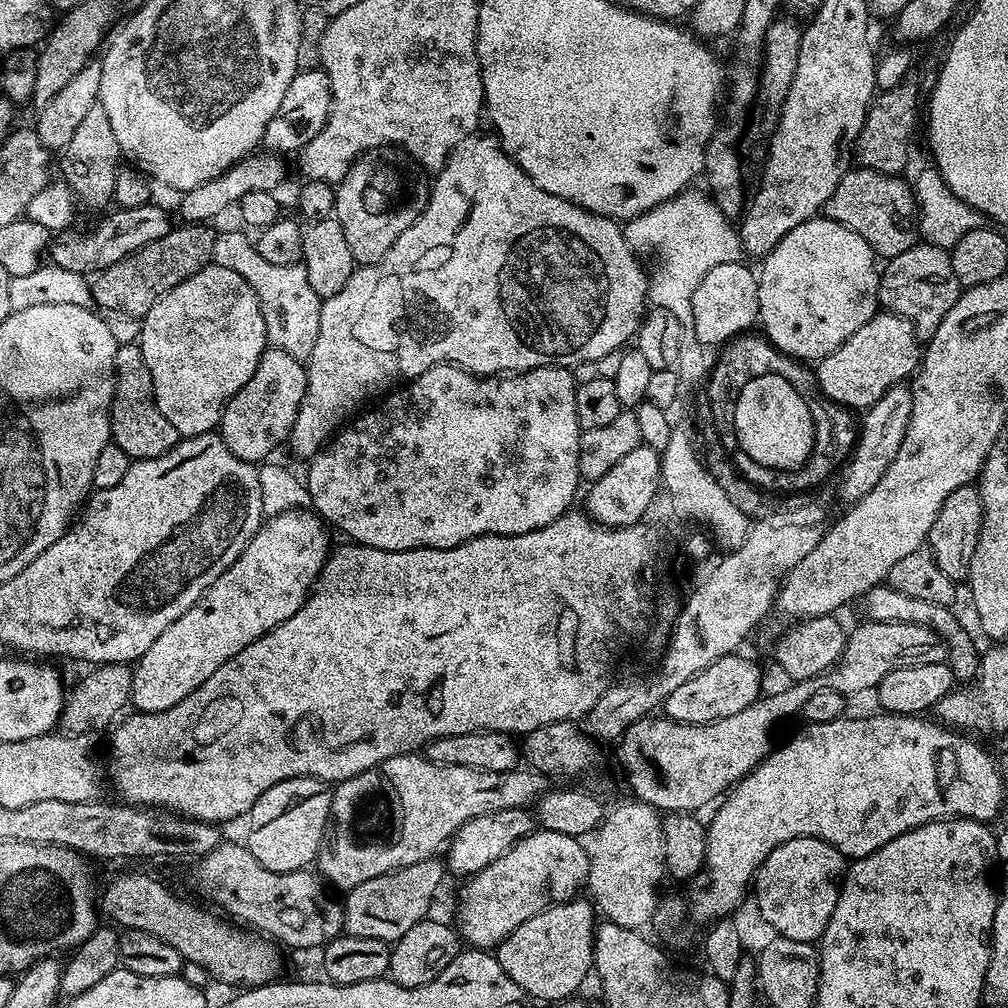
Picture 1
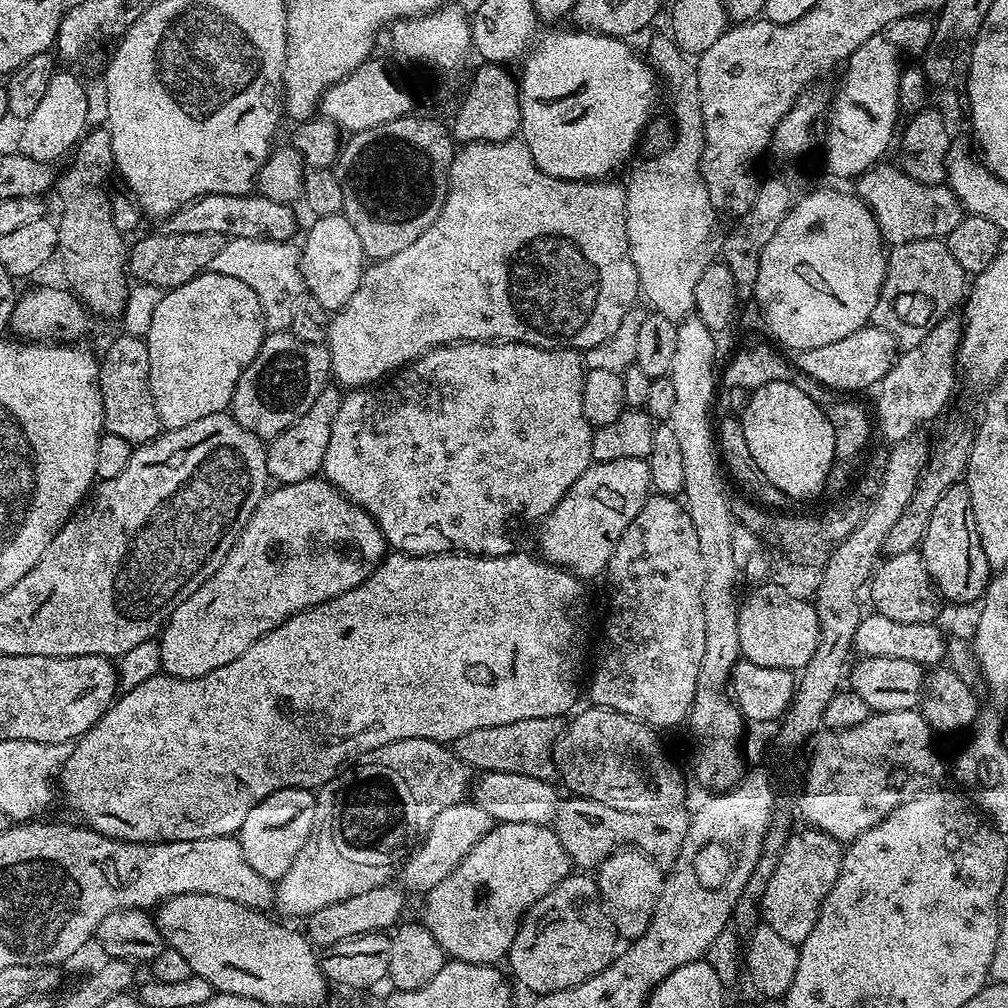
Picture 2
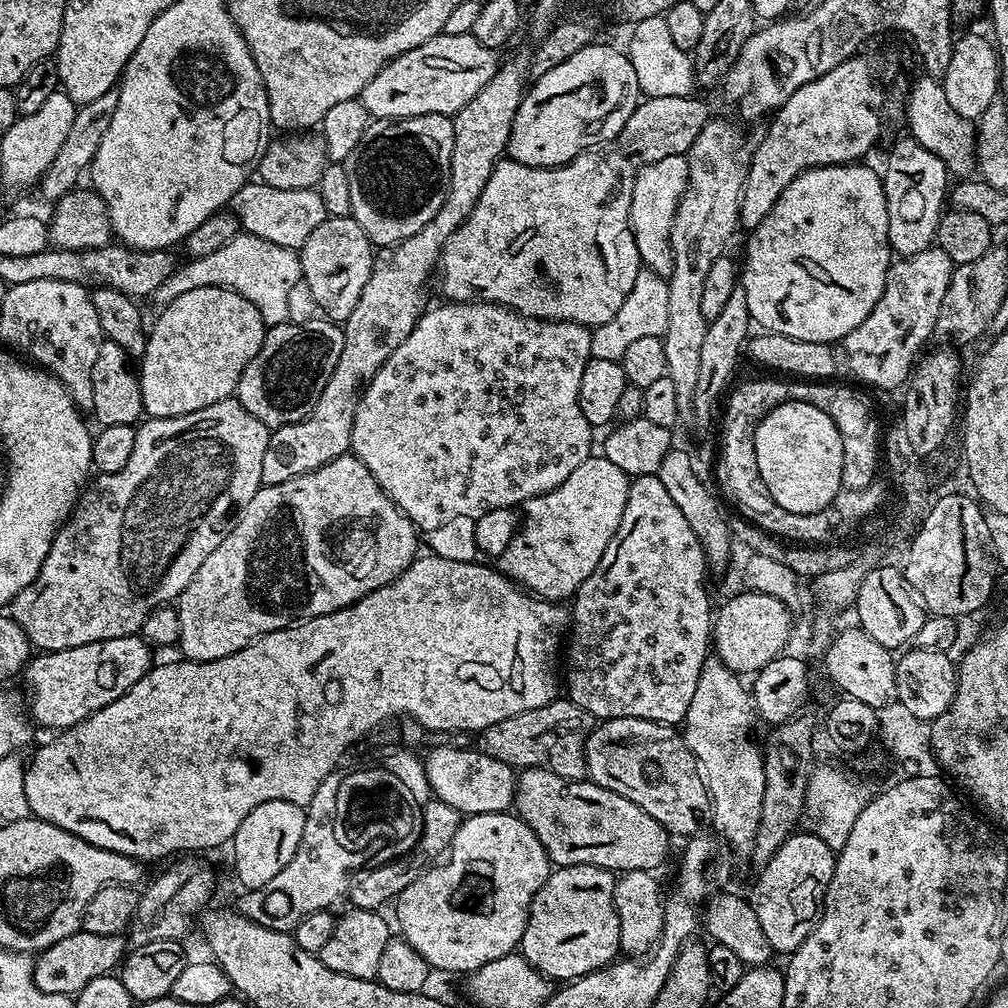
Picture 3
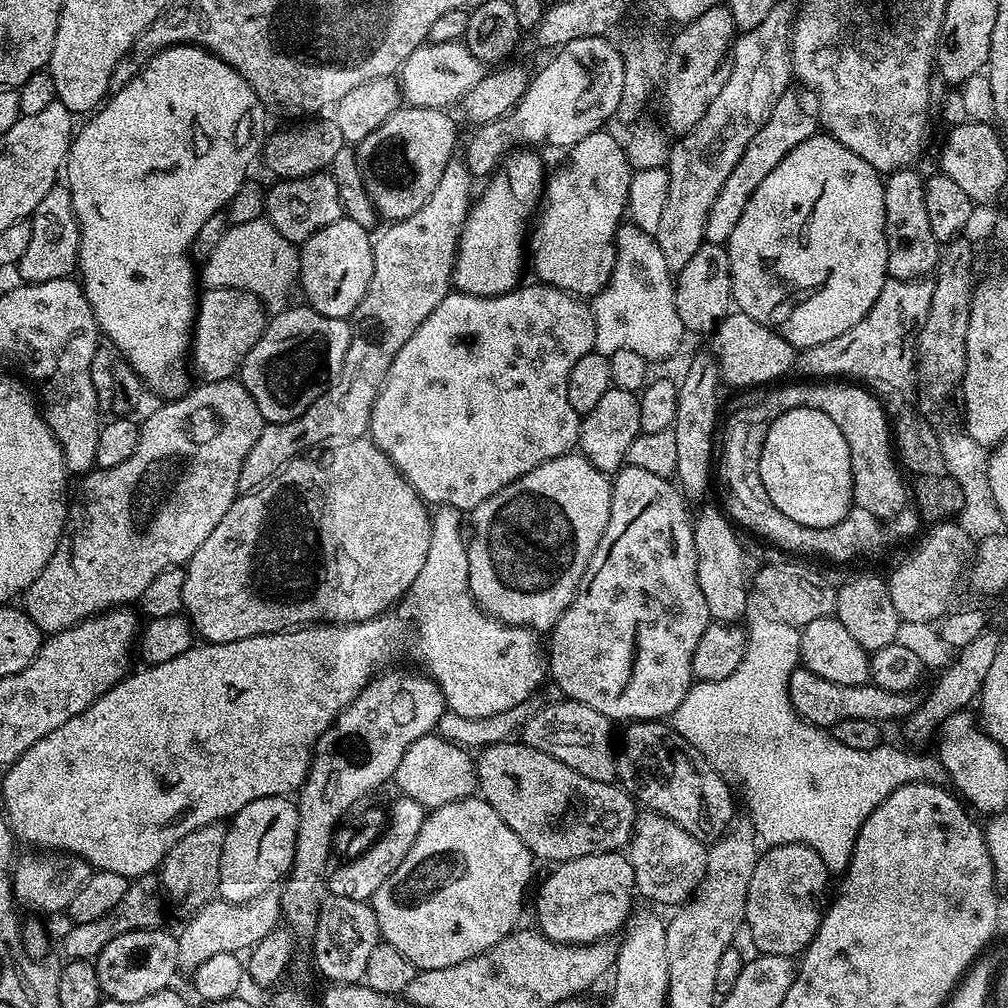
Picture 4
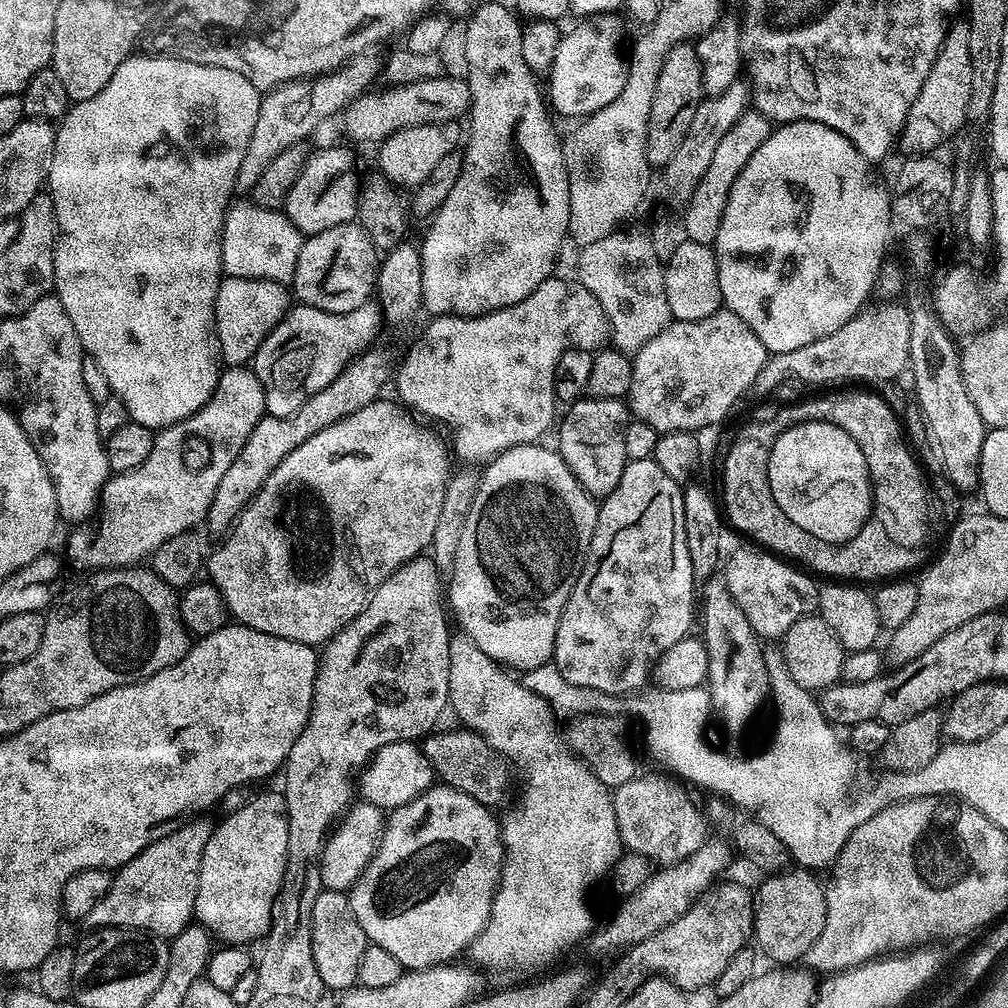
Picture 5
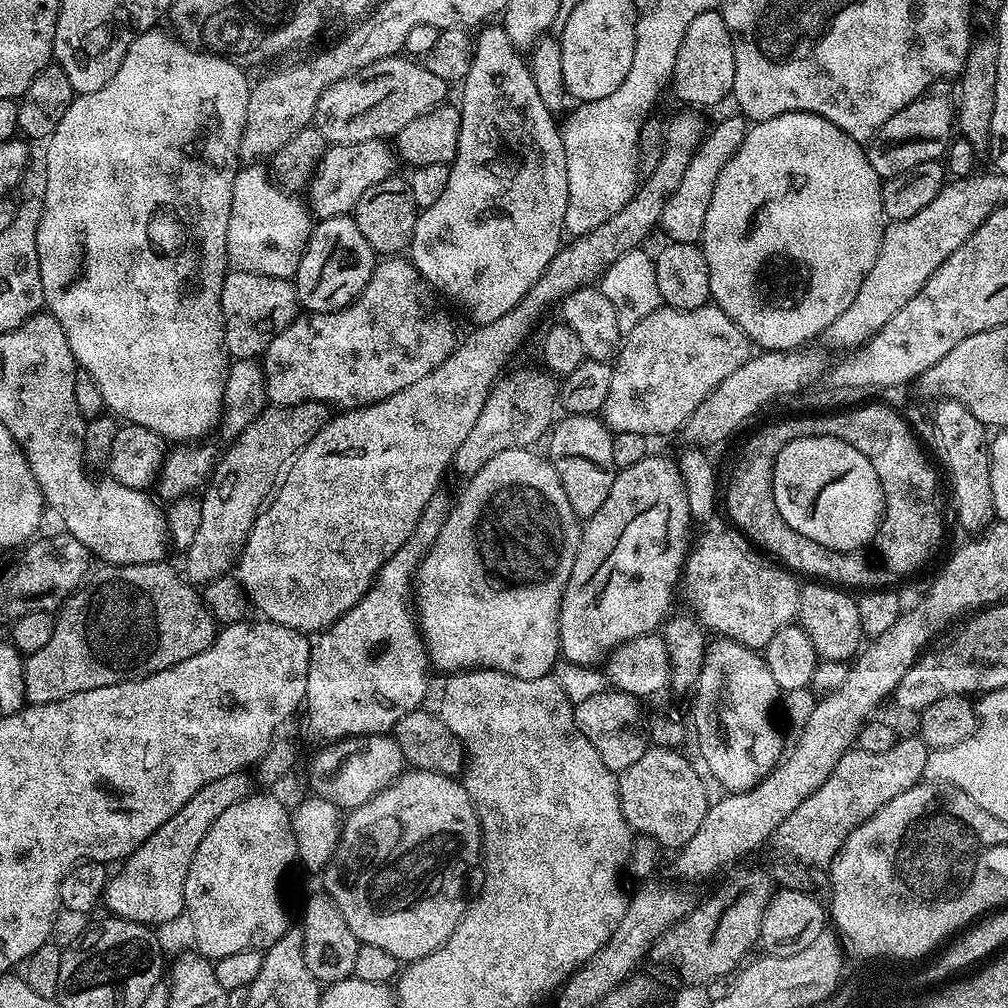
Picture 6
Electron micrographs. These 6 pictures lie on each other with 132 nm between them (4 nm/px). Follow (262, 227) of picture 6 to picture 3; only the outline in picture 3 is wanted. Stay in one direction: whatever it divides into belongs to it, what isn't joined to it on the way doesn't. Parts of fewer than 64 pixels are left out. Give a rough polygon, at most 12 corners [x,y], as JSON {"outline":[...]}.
{"outline":[[241,234],[185,259],[152,292],[163,306],[202,286],[229,288],[289,323],[300,257]]}

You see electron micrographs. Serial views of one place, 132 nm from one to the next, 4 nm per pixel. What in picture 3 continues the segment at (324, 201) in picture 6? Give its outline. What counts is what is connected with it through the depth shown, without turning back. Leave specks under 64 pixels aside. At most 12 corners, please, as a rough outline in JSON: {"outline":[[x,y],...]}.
{"outline":[[315,187],[233,192],[247,235],[303,248],[329,217]]}

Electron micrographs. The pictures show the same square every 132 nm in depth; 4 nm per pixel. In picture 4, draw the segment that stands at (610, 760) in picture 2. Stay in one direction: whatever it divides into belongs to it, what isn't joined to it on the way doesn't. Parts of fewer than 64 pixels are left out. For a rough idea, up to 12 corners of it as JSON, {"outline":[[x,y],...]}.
{"outline":[[632,722],[616,775],[645,809],[715,842],[729,781],[664,722]]}

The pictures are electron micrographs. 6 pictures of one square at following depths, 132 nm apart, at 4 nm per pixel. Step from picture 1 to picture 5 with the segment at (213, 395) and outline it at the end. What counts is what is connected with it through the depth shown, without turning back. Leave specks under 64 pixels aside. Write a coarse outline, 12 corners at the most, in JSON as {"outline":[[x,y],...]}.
{"outline":[[225,275],[216,299],[223,363],[244,366],[289,311],[273,280]]}

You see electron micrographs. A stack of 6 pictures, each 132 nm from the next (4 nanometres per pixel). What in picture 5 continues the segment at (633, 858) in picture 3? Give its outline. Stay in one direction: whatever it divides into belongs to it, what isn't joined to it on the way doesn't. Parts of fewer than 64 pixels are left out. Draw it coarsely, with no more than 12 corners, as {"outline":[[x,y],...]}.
{"outline":[[433,731],[422,747],[445,785],[497,806],[509,761],[477,732]]}

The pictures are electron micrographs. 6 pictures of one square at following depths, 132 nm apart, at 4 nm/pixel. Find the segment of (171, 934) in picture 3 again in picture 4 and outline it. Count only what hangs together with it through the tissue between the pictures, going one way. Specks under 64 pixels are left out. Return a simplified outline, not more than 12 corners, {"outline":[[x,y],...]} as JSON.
{"outline":[[227,827],[178,838],[158,888],[181,918],[217,899]]}

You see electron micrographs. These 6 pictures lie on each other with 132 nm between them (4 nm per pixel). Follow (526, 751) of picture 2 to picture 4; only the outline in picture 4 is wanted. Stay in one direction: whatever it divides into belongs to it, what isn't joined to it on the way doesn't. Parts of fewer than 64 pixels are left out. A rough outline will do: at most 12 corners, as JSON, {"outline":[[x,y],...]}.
{"outline":[[560,698],[523,743],[594,782],[617,779],[613,721]]}

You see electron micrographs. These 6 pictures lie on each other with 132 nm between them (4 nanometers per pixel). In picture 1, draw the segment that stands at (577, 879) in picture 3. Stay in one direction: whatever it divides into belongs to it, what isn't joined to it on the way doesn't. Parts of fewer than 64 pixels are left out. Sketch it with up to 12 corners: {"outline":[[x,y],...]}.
{"outline":[[551,904],[495,949],[533,1001],[575,997],[598,913]]}

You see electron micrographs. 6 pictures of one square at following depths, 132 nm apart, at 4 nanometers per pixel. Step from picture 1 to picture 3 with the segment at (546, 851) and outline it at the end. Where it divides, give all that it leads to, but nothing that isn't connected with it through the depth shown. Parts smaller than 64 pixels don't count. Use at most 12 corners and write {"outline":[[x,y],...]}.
{"outline":[[511,811],[464,816],[396,897],[429,969],[519,949],[550,861]]}

